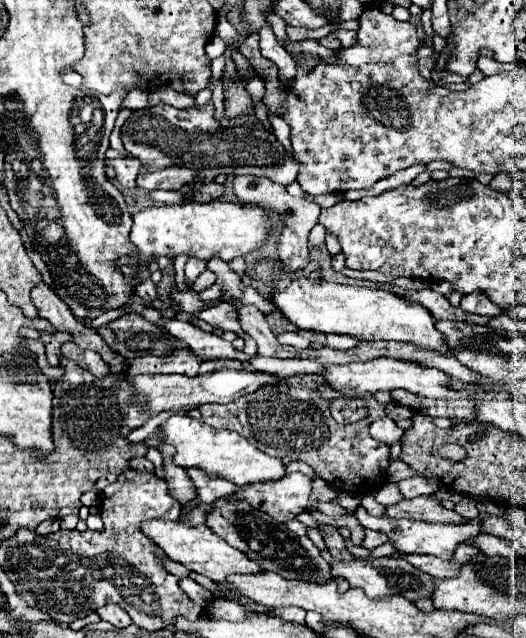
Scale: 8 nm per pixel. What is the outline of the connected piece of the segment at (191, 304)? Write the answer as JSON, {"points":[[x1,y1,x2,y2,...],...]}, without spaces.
{"points":[[173,285,171,299,180,305,182,311,194,313,207,309,210,307,210,302,199,300,198,294,189,289,186,292,177,290,176,285]]}

